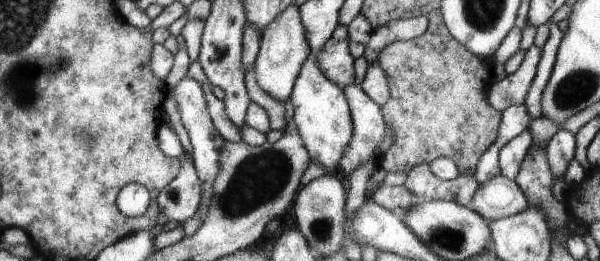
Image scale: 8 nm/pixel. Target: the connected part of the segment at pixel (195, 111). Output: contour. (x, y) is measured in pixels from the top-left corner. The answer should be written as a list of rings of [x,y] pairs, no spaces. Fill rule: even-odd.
[[[185,76],[175,86],[168,87],[167,91],[173,94],[173,100],[177,104],[177,112],[179,112],[181,124],[183,124],[183,128],[186,128],[189,144],[191,144],[191,162],[193,162],[195,167],[201,189],[199,204],[195,214],[203,222],[203,219],[207,216],[207,210],[209,210],[209,202],[211,202],[213,178],[219,172],[219,168],[217,168],[217,160],[219,160],[218,150],[223,146],[224,139],[217,133],[211,118],[209,118],[209,114],[207,114],[207,110],[205,110],[205,98],[203,98],[200,84]]]

